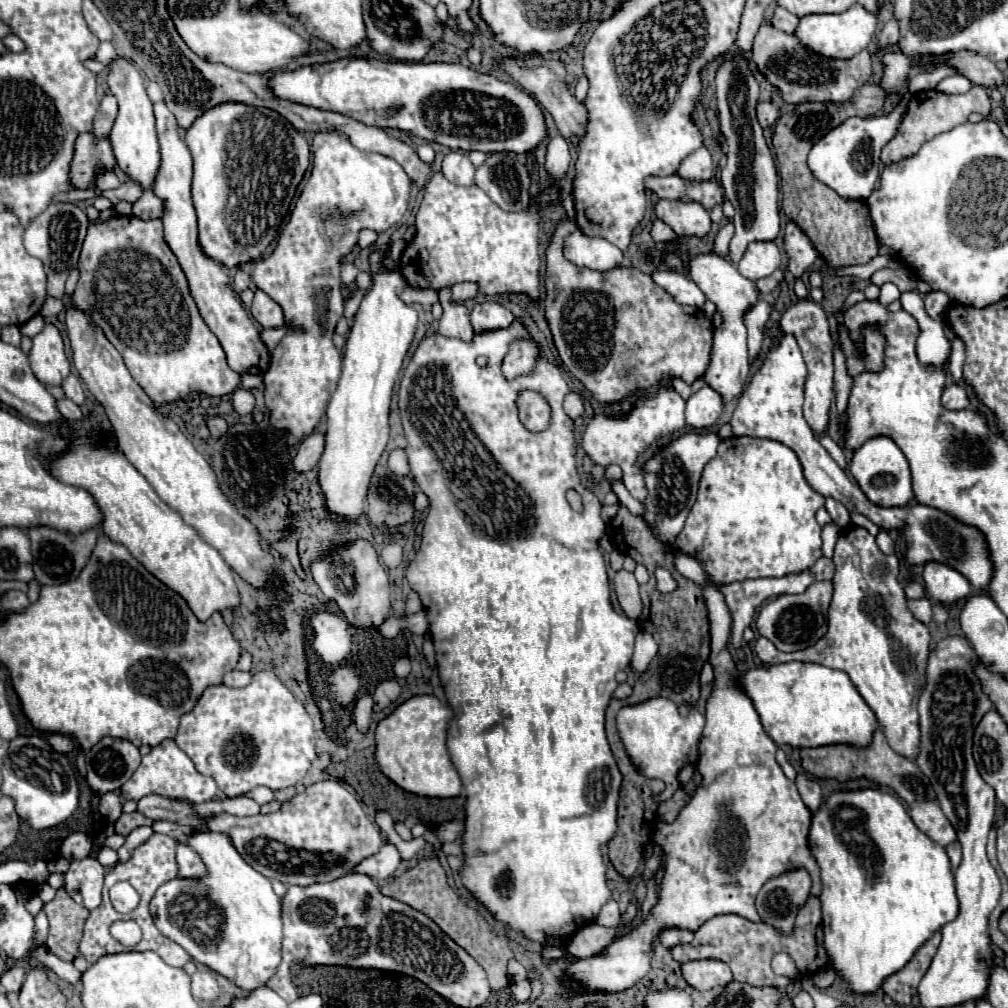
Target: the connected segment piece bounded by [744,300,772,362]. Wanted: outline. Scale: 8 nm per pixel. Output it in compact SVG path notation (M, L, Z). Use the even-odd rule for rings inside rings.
M758 300L744 312L744 324L748 328L748 352L750 352L750 362L754 362L762 354L762 344L764 344L764 328L770 318L772 306L764 300Z

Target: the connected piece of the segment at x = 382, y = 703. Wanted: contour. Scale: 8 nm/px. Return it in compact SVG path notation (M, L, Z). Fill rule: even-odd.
M384 680L376 686L374 692L374 710L382 710L386 706L390 706L400 694L400 684L396 680Z

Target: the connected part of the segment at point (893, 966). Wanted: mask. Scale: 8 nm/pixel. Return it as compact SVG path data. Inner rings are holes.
M858 790L858 792L834 792L814 814L812 818L812 826L810 826L810 850L812 856L816 858L820 872L822 872L822 894L820 894L820 902L822 902L822 920L824 920L824 946L828 956L832 956L832 968L834 972L848 984L848 988L854 994L876 994L878 990L882 990L882 984L888 976L900 972L900 968L904 968L912 956L916 954L916 950L926 944L934 932L938 932L944 924L956 920L958 916L958 896L956 896L956 882L954 882L954 872L950 866L950 858L946 854L946 850L936 844L934 840L930 840L924 832L920 832L916 828L916 824L912 822L912 818L906 814L904 806L898 802L898 798L894 798L892 794L886 794L882 790Z

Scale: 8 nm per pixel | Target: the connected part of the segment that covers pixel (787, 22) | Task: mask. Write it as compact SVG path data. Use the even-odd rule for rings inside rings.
M780 6L774 8L772 24L774 24L778 30L784 30L784 32L788 32L788 34L794 34L796 28L798 28L798 22L800 22L800 18L798 18L796 14L792 14L792 12L788 12L788 10L780 8Z

